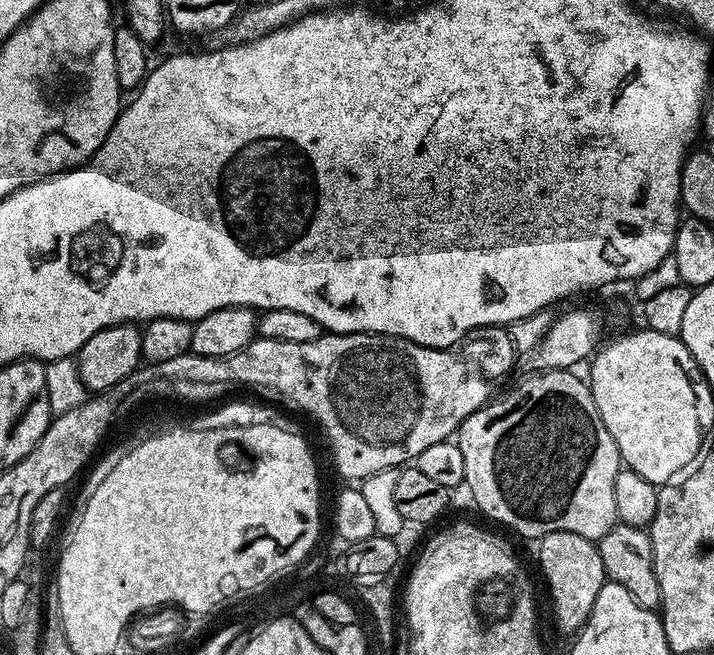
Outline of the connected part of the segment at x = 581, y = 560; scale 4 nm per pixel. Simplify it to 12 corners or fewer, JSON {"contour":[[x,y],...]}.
{"contour":[[539,537],[540,568],[562,631],[580,631],[606,582],[599,547]]}

